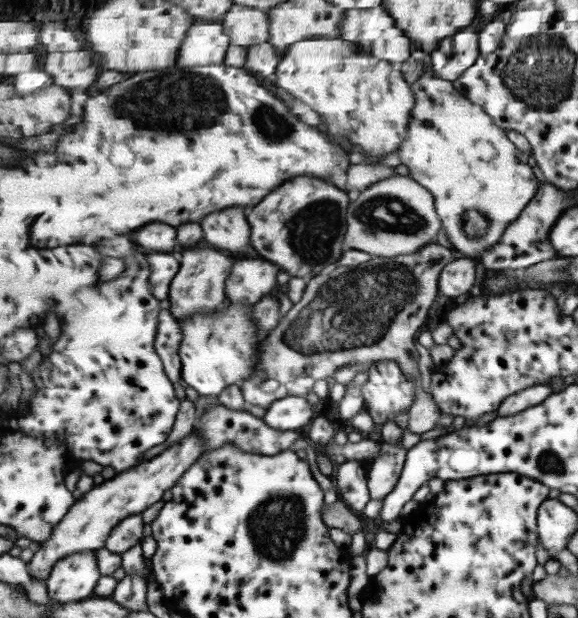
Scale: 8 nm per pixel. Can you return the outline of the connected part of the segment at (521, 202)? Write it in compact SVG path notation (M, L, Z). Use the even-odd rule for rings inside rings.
M433 72L422 73L419 77L411 85L415 92L416 105L412 111L408 139L400 145L398 155L401 163L408 167L409 175L434 194L435 209L440 214L446 237L450 237L448 241L451 247L458 249L456 253L466 253L468 257L480 259L476 255L484 254L484 250L500 242L511 223L526 211L543 183L538 181L533 167L528 165L528 157L532 152L520 149L508 137L507 130L495 122L485 107L462 95L453 82L441 79ZM466 211L480 211L490 219L488 232L484 236L468 236L464 232Z

